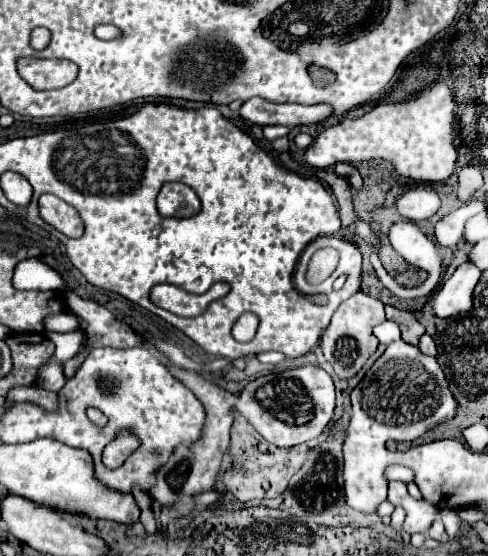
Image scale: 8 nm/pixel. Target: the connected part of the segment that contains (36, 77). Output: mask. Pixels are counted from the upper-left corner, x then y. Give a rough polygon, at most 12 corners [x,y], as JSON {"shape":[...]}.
{"shape":[[63,59],[19,61],[33,89],[59,89],[75,81],[77,65]]}

